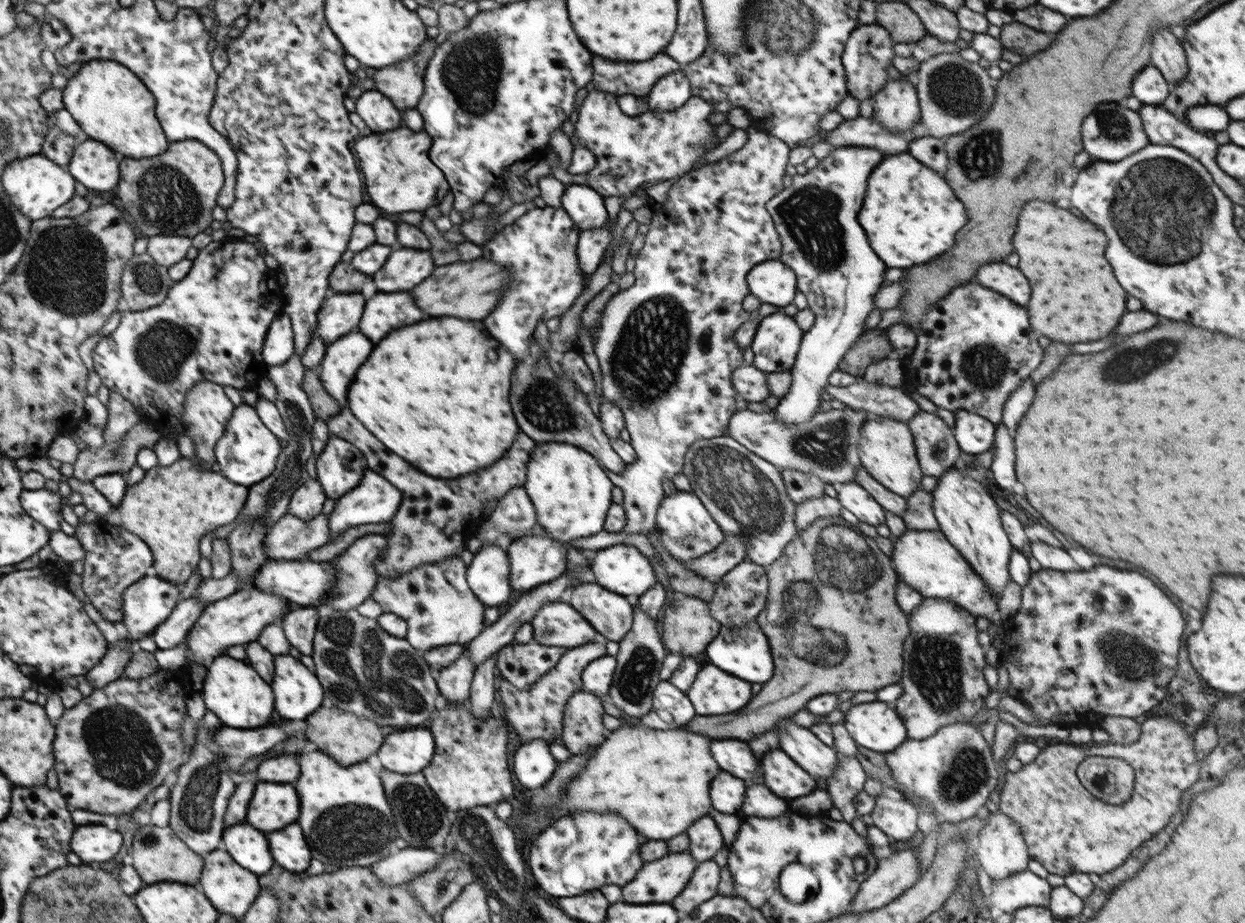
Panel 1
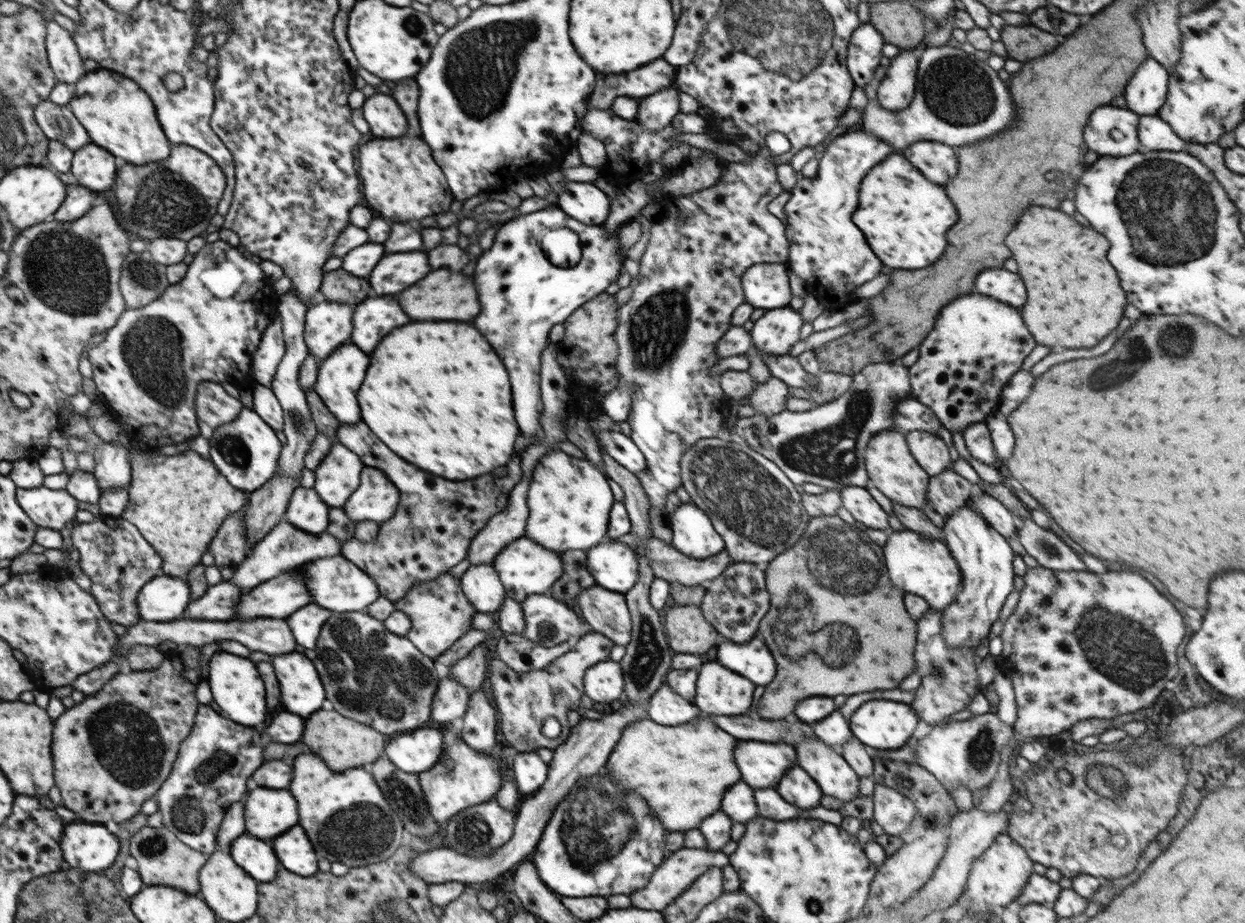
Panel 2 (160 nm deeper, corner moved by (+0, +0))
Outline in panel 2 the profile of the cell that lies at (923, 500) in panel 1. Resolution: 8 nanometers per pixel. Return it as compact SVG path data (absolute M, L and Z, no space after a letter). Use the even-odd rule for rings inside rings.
M950 466L941 473L929 477L928 490L927 501L922 510L928 520L938 528L940 540L944 540L946 518L969 500L972 483Z

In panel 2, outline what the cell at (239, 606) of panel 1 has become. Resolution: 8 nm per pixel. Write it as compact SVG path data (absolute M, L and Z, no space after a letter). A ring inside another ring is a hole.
M294 567L281 572L277 577L271 578L254 588L242 593L241 600L237 604L235 618L239 621L247 621L255 618L285 619L296 610L313 602L313 594L308 590L305 578L301 575L303 570Z

